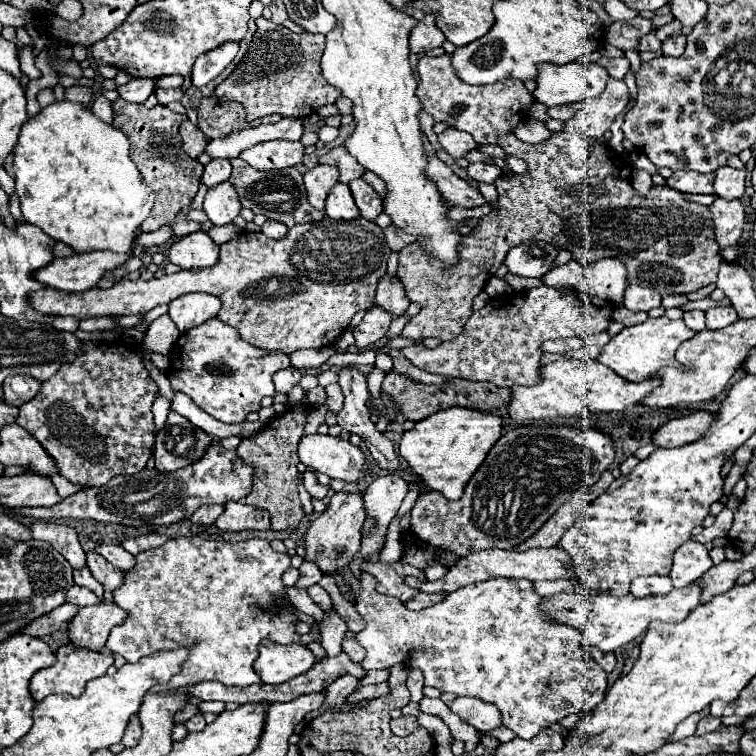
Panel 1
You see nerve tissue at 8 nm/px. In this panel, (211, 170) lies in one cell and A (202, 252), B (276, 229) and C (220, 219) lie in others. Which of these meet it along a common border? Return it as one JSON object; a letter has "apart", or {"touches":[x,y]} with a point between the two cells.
{"A":"apart","B":"apart","C":{"touches":[219,183]}}

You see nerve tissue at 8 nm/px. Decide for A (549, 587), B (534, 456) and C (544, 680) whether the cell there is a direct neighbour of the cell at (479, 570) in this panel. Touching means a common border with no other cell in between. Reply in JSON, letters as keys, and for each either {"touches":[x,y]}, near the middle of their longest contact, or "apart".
{"A":{"touches":[547,579]},"B":{"touches":[486,549]},"C":{"touches":[490,578]}}

